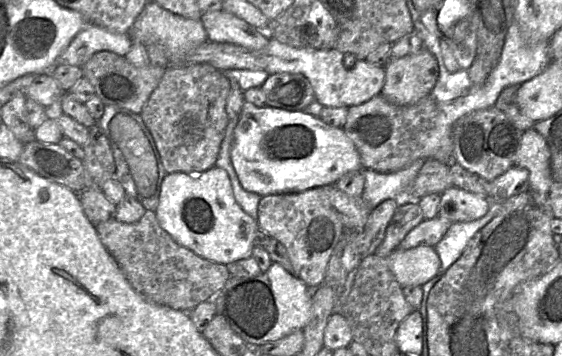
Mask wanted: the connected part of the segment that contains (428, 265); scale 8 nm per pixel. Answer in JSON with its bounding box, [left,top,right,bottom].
[388,246,441,286]

